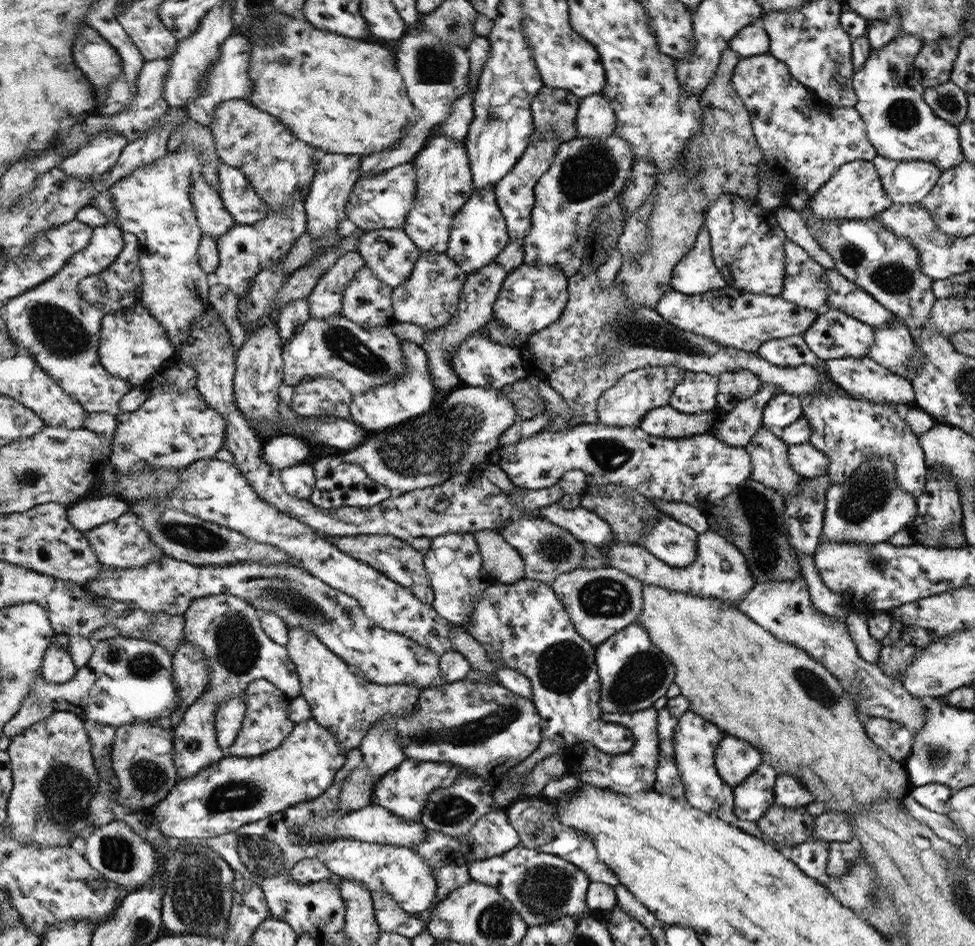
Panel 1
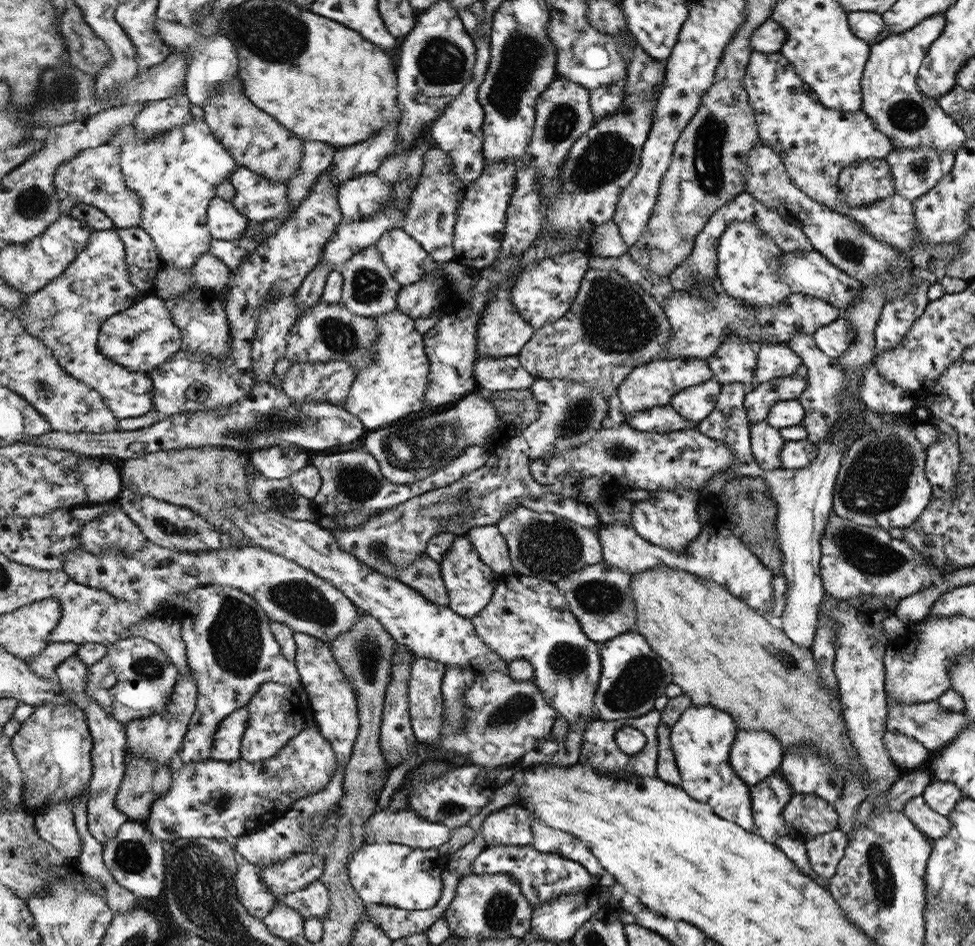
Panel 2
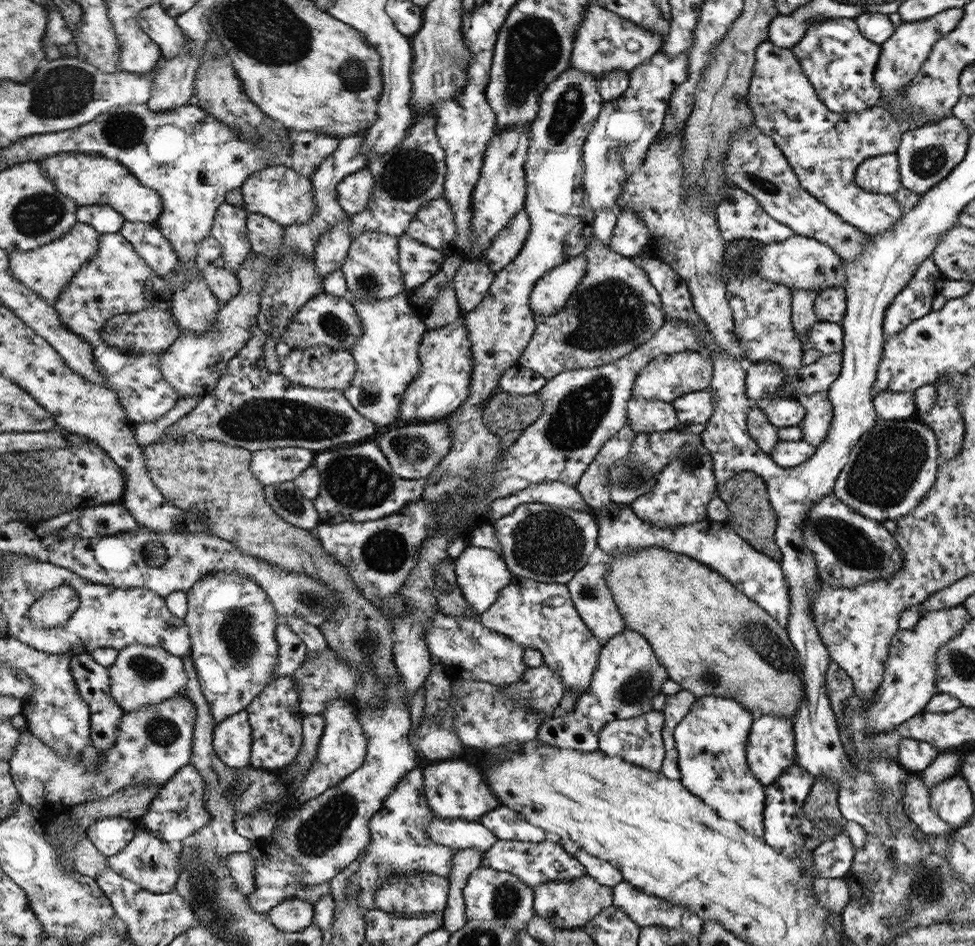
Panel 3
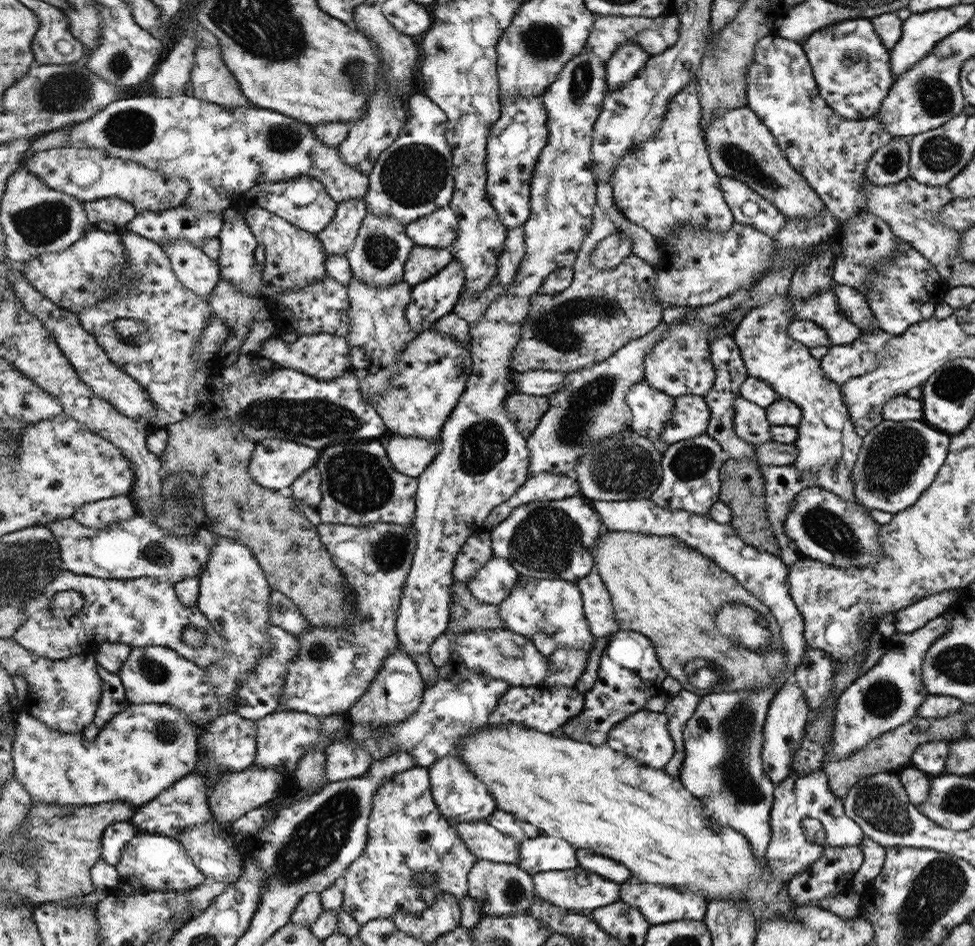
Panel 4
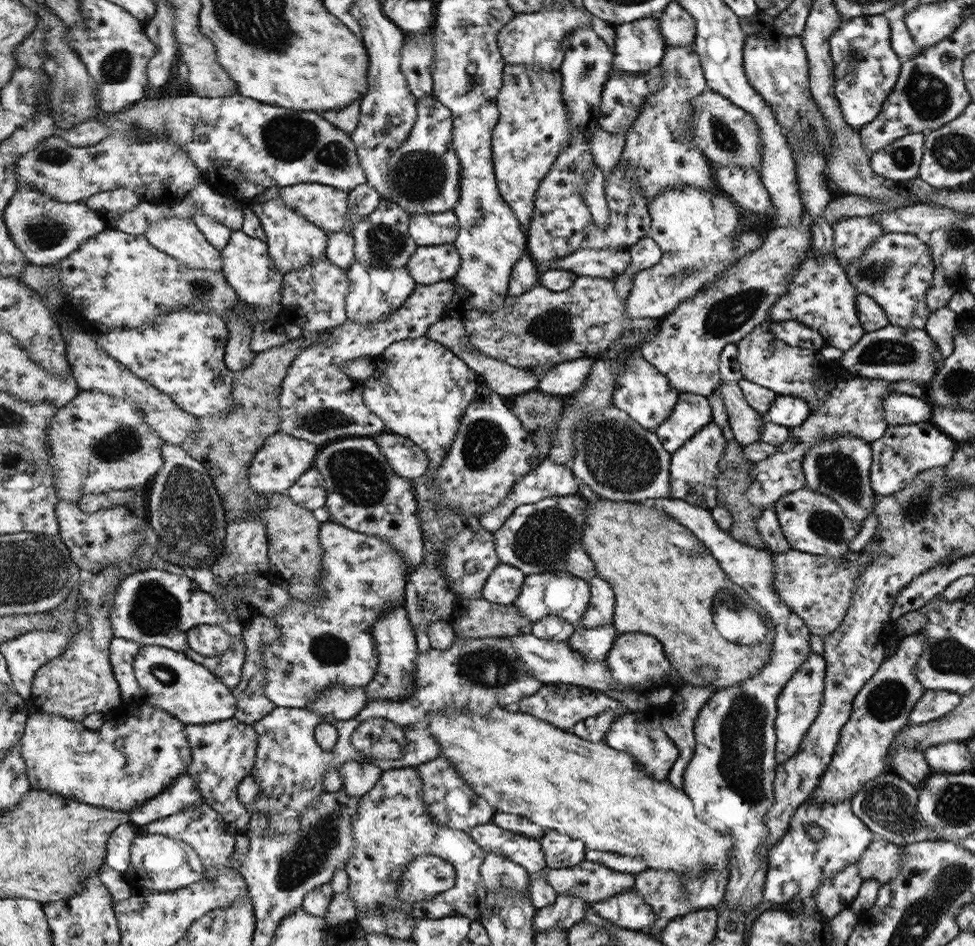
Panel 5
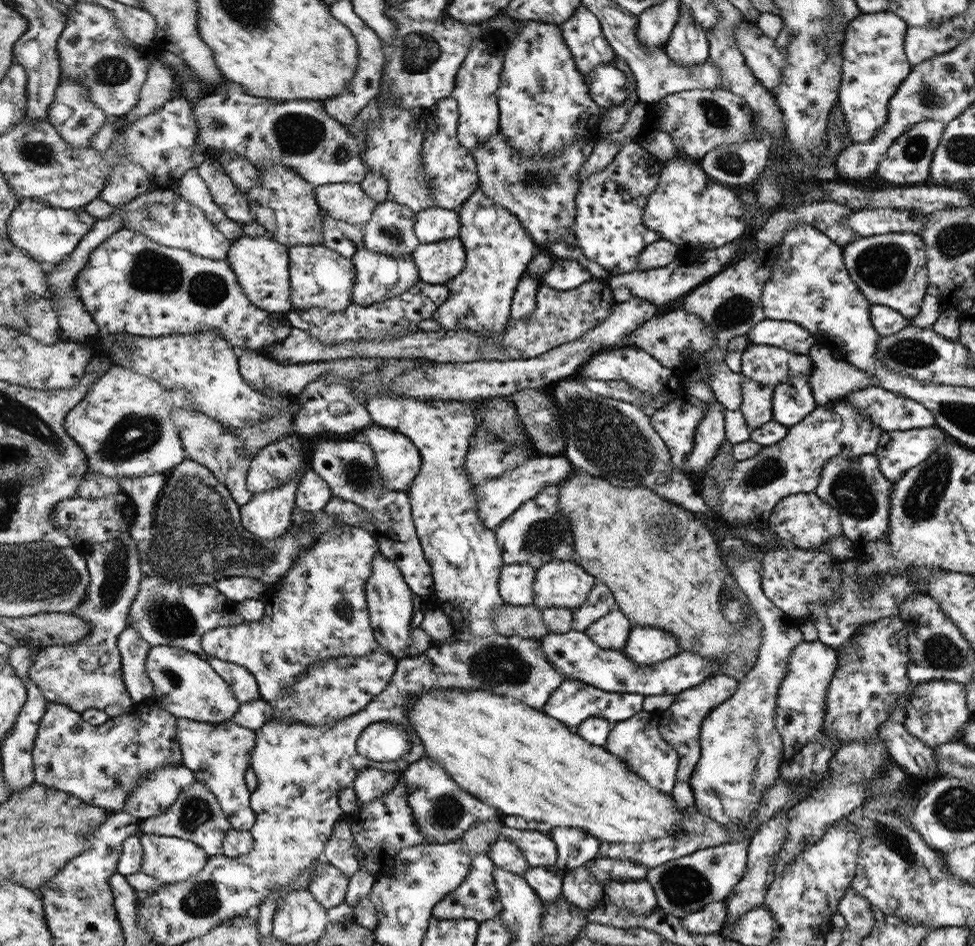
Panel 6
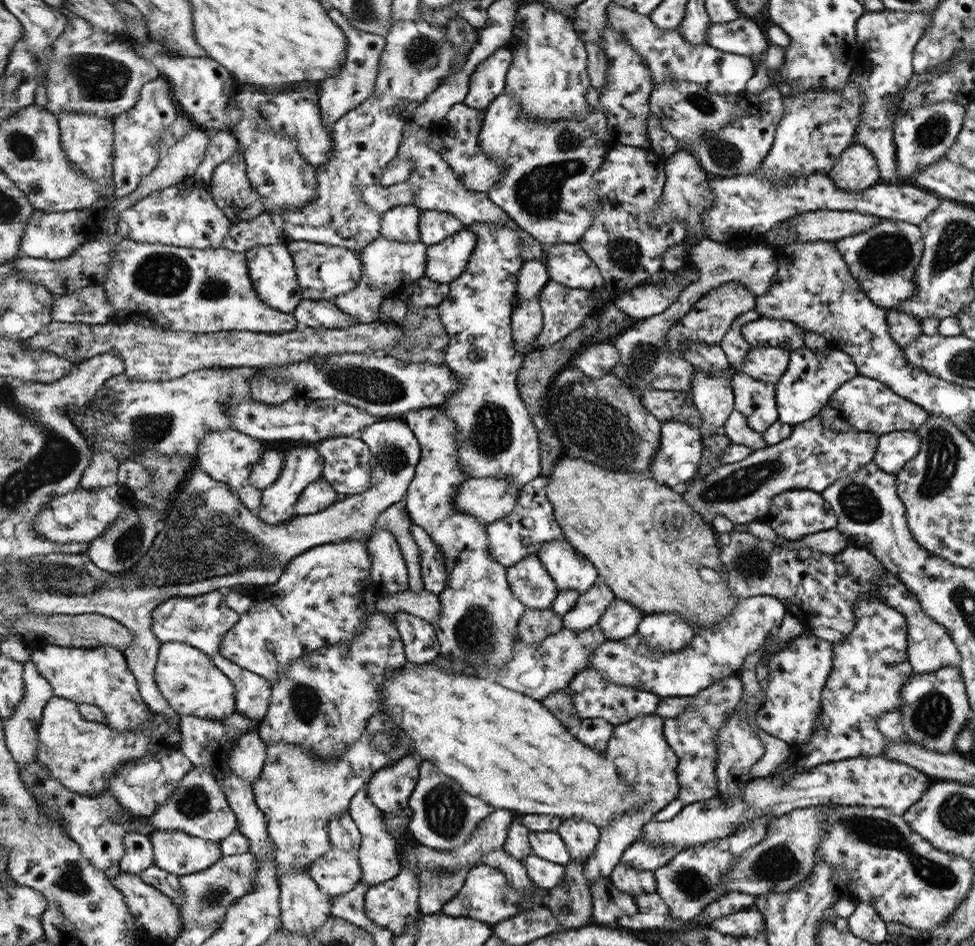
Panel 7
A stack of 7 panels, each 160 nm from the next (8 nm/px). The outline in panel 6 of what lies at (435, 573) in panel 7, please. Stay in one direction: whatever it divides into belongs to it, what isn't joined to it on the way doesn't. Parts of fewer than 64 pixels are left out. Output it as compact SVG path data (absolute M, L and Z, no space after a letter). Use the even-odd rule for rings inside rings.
M331 438L318 441L310 454L309 466L329 483L333 496L353 502L371 514L372 518L362 529L378 539L381 554L387 556L387 559L400 569L410 591L422 598L436 595L431 565L424 556L423 546L413 523L410 497L405 491L392 492L385 489L377 467L376 455L369 443L360 443L356 439Z

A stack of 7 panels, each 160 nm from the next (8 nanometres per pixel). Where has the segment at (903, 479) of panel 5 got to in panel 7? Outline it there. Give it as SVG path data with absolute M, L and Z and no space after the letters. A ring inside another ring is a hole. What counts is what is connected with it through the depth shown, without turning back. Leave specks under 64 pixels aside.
M894 431L880 435L873 461L880 470L897 475L920 450L921 438L916 432Z

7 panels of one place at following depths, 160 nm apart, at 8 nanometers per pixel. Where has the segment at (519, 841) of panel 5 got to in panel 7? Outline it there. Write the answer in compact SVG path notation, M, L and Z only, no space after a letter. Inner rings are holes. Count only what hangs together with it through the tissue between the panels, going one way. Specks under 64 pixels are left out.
M557 831L529 832L529 843L532 852L540 858L566 866L570 863L569 847Z

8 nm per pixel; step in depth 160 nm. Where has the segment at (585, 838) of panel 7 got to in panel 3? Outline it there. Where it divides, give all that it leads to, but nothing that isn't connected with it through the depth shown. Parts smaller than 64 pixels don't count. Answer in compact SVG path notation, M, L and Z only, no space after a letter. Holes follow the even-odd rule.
M549 837L542 842L520 842L498 839L484 854L481 867L516 874L526 886L534 889L553 880L574 881L582 877L585 867L574 858L568 850L564 850L559 841Z

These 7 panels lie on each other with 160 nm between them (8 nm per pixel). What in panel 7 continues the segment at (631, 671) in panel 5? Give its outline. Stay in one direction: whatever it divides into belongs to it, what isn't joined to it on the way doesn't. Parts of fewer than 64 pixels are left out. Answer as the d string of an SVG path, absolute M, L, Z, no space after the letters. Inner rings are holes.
M670 613L646 615L638 626L637 635L654 651L676 652L684 649L696 633L696 627Z

